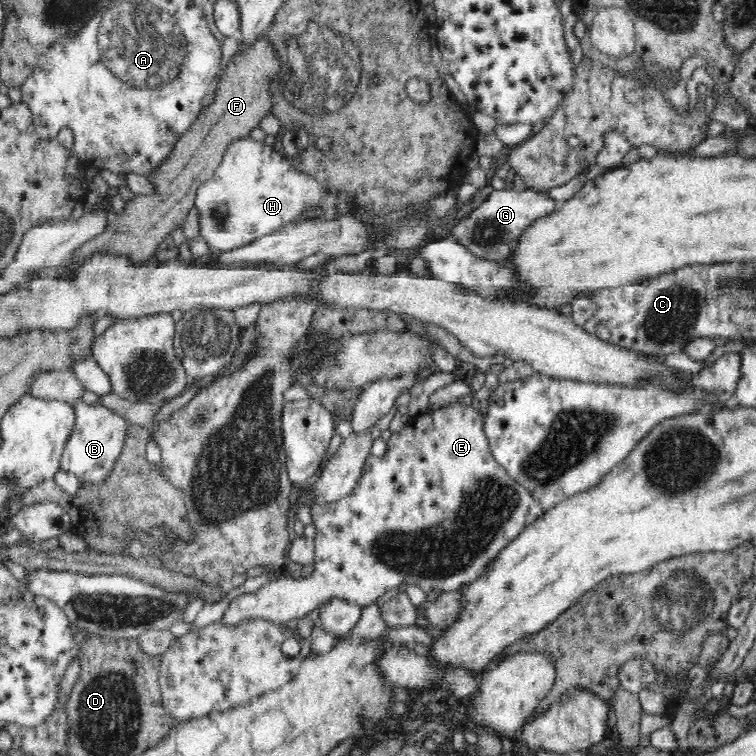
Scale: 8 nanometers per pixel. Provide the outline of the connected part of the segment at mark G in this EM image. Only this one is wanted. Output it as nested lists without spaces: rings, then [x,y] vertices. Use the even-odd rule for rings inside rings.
[[[514,188],[493,190],[488,198],[470,215],[463,218],[452,228],[455,240],[466,245],[474,255],[491,261],[516,260],[516,250],[522,242],[522,232],[534,222],[548,218],[556,212],[558,203],[548,194],[532,189]]]

